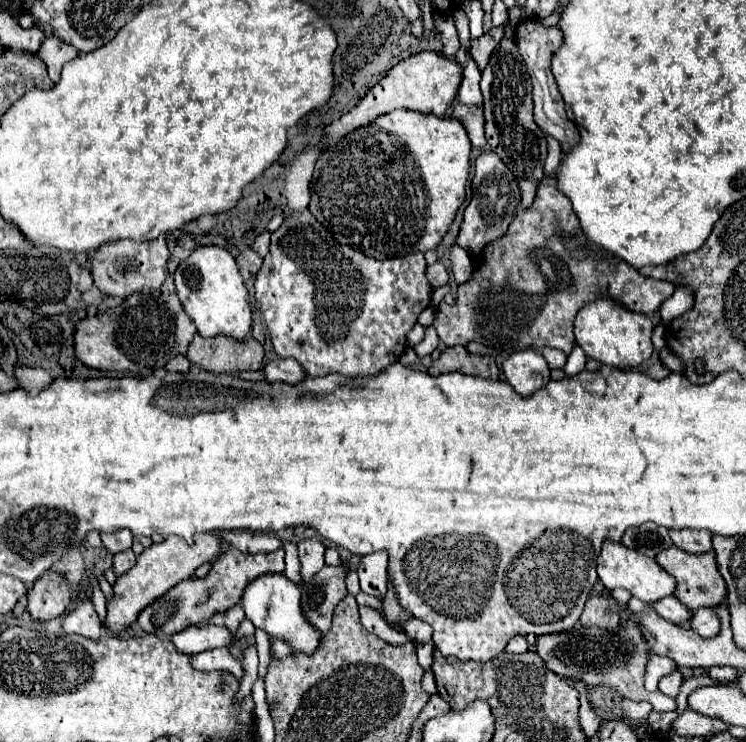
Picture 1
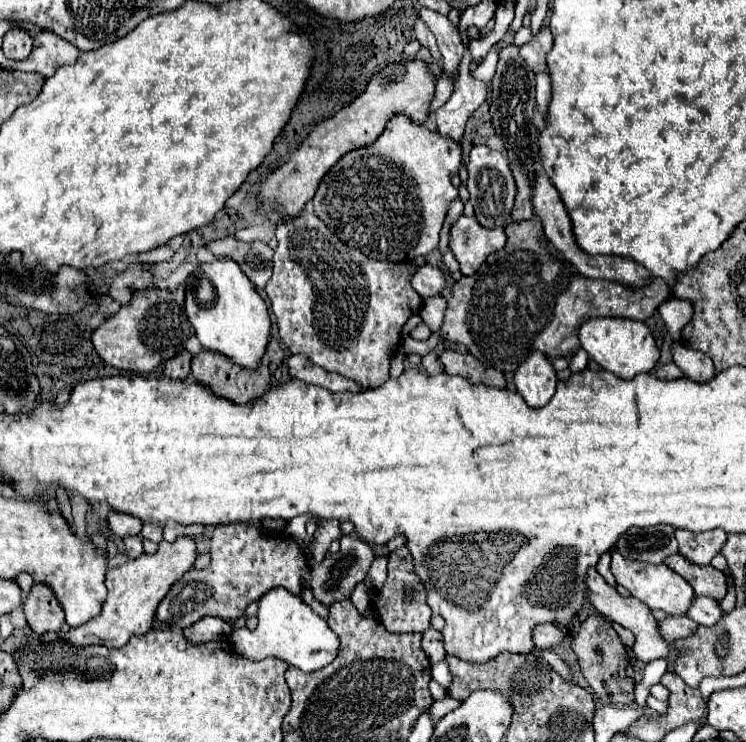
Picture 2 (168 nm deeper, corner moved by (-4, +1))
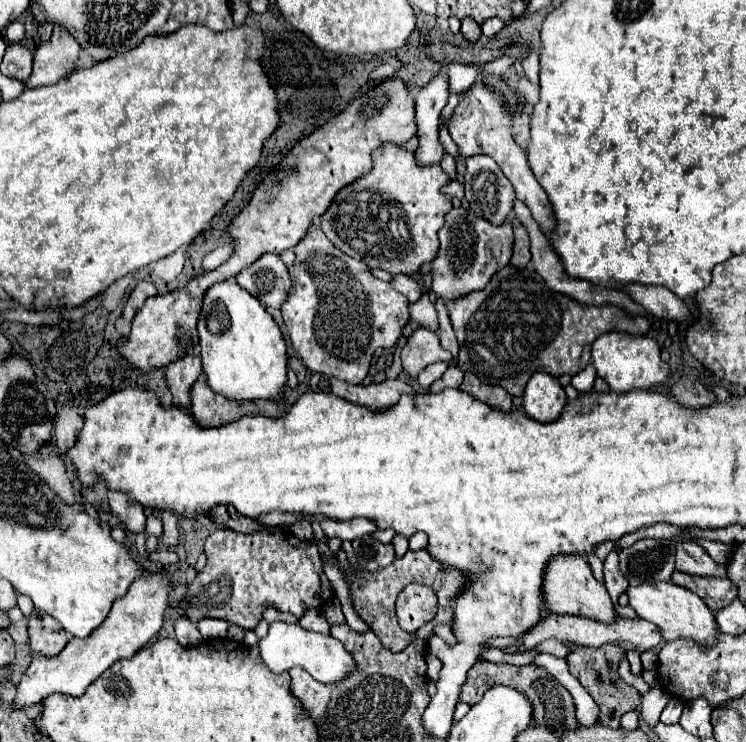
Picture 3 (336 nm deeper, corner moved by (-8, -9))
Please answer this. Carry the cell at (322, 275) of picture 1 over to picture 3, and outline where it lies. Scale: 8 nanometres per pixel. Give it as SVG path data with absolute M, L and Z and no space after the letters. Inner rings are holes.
M311 226L307 230L305 238L293 248L293 252L297 254L295 264L289 268L293 292L281 306L293 348L299 352L303 364L311 372L333 376L349 384L361 384L369 372L375 352L389 350L397 344L401 328L409 322L409 300L393 290L389 282L377 280L361 260L355 260L335 248L317 226Z

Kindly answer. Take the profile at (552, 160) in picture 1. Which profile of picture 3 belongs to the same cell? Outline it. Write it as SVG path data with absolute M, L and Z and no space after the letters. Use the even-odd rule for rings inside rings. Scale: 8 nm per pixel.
M537 50L531 52L527 56L527 60L523 60L523 68L525 68L525 74L529 76L531 82L537 82L537 68L539 68L539 56L537 56Z

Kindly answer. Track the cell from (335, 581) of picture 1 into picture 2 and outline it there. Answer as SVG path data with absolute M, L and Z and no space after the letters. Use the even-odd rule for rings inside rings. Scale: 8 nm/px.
M343 536L341 538L341 550L337 554L329 554L325 556L325 560L317 566L313 566L311 570L311 592L313 592L313 598L317 602L321 602L323 606L333 606L335 602L343 600L343 598L349 598L355 584L361 582L373 562L373 550L367 542L361 542L361 538L357 536Z

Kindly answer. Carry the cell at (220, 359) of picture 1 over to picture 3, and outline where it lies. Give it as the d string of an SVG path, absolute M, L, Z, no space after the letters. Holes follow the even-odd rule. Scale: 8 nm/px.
M197 382L191 388L191 408L193 420L199 426L213 428L231 424L243 416L269 416L279 418L279 406L273 400L259 400L259 402L235 402L225 396L215 394L205 382Z

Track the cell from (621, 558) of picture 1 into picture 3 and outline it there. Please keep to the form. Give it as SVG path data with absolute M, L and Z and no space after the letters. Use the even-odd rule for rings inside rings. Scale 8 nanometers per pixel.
M657 582L657 584L641 584L641 586L631 586L627 590L629 594L629 606L645 620L653 622L663 640L671 642L671 640L693 640L705 648L717 644L717 622L715 622L715 614L707 608L707 604L693 594L687 588L681 588L677 584L671 582Z

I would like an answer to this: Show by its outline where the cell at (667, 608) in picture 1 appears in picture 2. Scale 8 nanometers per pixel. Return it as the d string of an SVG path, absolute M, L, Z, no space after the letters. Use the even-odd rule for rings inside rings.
M697 596L697 598L693 598L693 602L687 610L687 616L699 616L701 626L715 626L723 614L713 598Z

